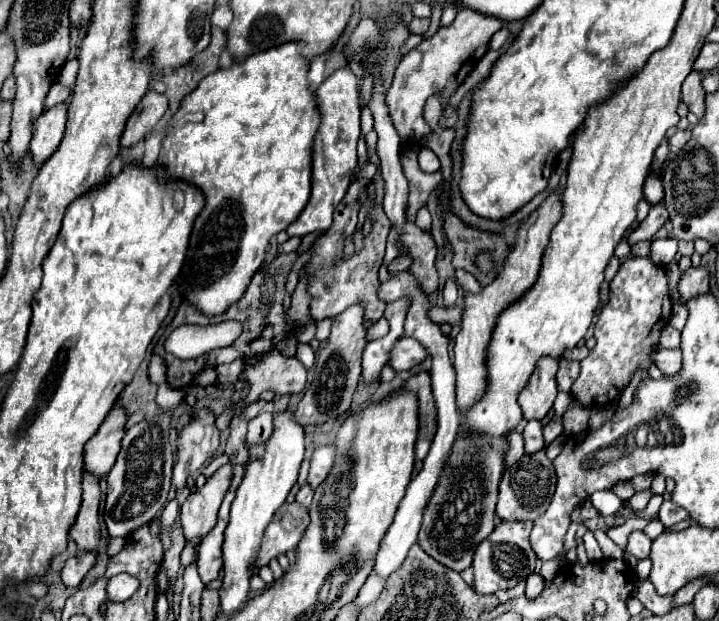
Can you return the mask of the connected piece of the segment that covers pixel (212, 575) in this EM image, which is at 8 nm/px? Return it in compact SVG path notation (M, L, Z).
M239 464L235 466L233 470L233 484L221 504L221 510L219 510L219 520L215 524L215 528L201 538L199 546L197 546L197 572L199 572L199 578L203 584L209 584L211 580L215 580L221 572L221 566L223 566L223 560L221 560L221 544L223 544L223 530L227 526L227 520L229 520L229 506L235 498L235 490L239 488L241 480L245 476L245 468Z

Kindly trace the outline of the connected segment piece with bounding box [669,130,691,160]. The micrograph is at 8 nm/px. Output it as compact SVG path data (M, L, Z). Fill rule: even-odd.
M677 130L671 138L669 138L669 148L671 148L671 154L669 154L669 160L675 158L675 154L687 144L687 140L691 138L691 132L689 130Z

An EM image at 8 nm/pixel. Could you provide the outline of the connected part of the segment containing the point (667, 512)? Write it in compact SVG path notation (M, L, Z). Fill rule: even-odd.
M665 500L663 502L663 506L659 510L659 520L661 520L661 524L665 528L669 528L669 526L673 526L673 524L685 520L685 518L689 518L687 512L683 512L683 508L679 508L673 500Z

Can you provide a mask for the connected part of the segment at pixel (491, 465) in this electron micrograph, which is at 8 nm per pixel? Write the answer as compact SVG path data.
M459 430L453 442L453 450L445 460L435 492L423 512L423 524L417 540L417 544L439 564L455 572L463 572L471 566L479 542L483 542L495 528L495 504L507 450L509 434L495 438L483 436L479 432Z

